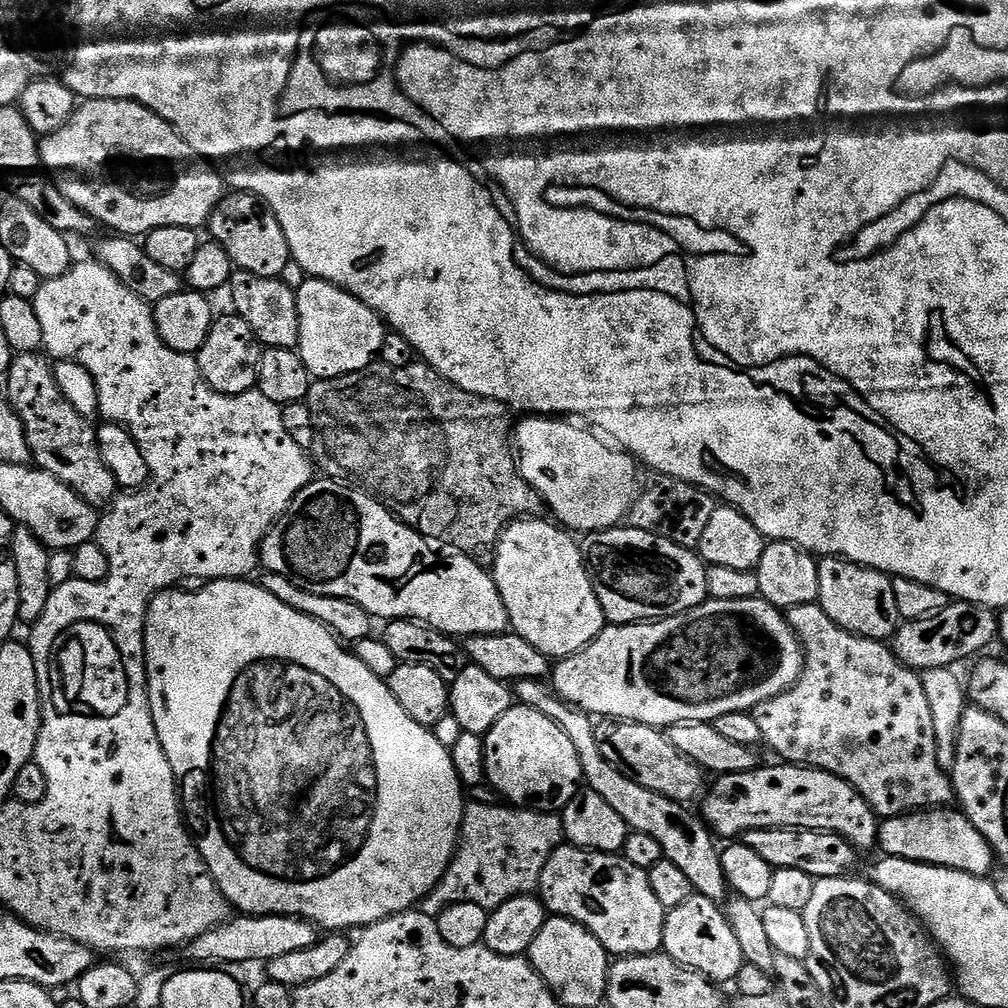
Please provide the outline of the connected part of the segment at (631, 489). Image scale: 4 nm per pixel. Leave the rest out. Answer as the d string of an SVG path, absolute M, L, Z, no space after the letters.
M529 415L521 420L524 421L521 424L519 421L514 428L514 452L518 457L520 477L532 487L543 503L544 500L548 503L549 510L557 516L555 519L565 529L579 534L605 532L608 528L623 525L642 488L640 476L636 473L637 461L627 452L609 446L595 431L587 427L575 428L572 425L575 423L567 419Z

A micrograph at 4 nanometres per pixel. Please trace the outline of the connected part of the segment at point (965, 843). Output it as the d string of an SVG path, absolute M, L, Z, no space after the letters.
M941 806L931 810L909 812L906 816L889 816L880 824L878 848L883 855L906 858L923 864L936 864L939 868L953 868L969 872L971 876L989 875L994 853L986 838L959 810Z

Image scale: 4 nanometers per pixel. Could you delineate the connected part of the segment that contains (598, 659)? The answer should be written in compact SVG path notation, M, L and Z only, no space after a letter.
M751 596L745 600L714 600L707 599L703 604L692 608L689 612L683 612L681 616L671 616L665 620L645 622L643 624L614 624L606 626L591 640L581 652L575 652L572 656L566 656L555 661L550 672L550 687L560 699L565 700L572 707L588 713L593 718L615 718L617 720L629 720L645 724L651 728L667 730L675 724L706 724L721 718L722 715L735 712L751 713L753 708L762 702L790 690L800 677L804 668L804 649L800 647L800 639L789 626L785 613L776 608L769 600Z

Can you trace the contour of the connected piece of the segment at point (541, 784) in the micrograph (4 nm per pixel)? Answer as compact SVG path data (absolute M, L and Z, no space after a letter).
M519 702L513 703L510 710L506 710L506 714L502 714L502 718L498 718L498 722L494 722L494 726L488 731L488 735L484 737L484 761L486 762L486 780L492 788L500 796L505 796L509 805L517 808L526 808L530 812L554 812L563 813L564 807L576 797L577 792L581 791L582 781L584 779L584 771L578 762L578 750L574 750L574 742L570 742L570 738L566 738L566 730L562 730L560 726L550 718L546 718L546 714L542 714L538 710L534 710L530 706Z

